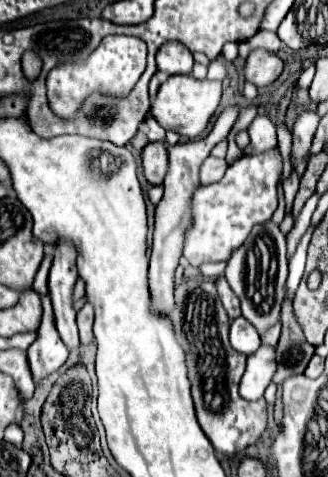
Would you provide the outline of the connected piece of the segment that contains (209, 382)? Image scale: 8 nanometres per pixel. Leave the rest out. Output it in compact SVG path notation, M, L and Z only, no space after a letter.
M187 280L175 288L175 308L171 312L177 340L187 352L189 380L197 420L211 440L213 448L225 458L233 458L247 446L255 444L267 428L267 402L265 398L247 402L239 396L239 382L245 372L245 354L239 354L229 344L227 312L219 302L213 280Z

